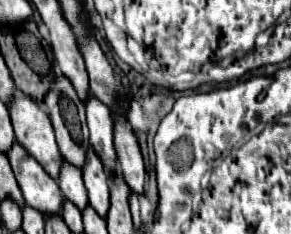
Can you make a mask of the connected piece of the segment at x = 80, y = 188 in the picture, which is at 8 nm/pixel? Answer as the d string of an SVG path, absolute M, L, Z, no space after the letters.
M62 160L60 166L60 180L56 180L64 198L68 198L72 204L76 204L80 210L88 206L88 196L86 196L86 188L82 182L82 172L76 170L76 166L72 166L68 160Z

